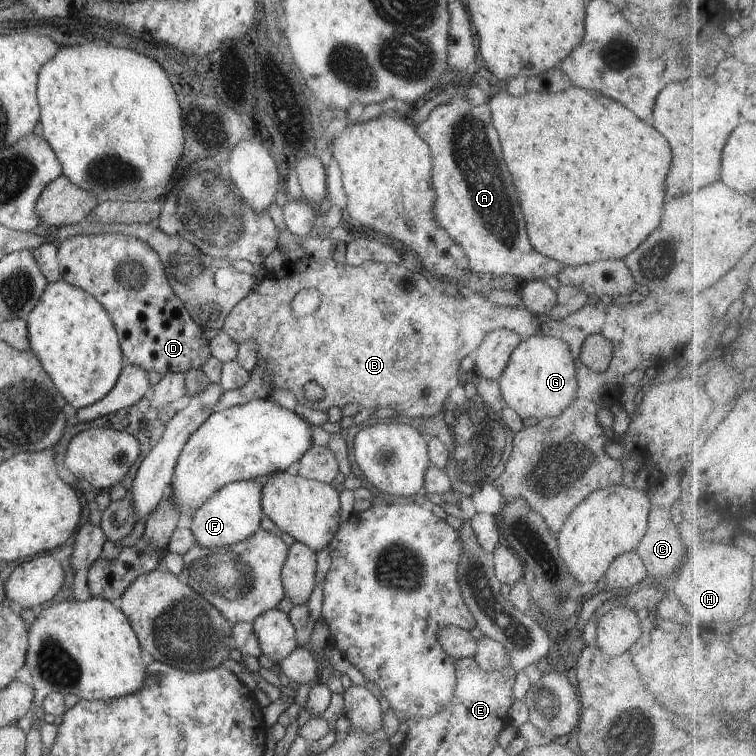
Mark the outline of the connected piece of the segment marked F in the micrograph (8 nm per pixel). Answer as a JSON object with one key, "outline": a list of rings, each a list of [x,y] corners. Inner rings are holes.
{"outline":[[[268,476],[262,477],[260,482],[254,480],[231,482],[209,496],[208,500],[192,514],[190,530],[196,538],[196,543],[206,550],[215,550],[234,546],[254,536],[260,530],[260,522],[265,515],[262,508],[262,487],[265,480],[268,480]]]}

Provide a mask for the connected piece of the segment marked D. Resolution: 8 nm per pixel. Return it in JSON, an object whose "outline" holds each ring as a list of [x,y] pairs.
{"outline":[[[120,233],[80,235],[68,238],[59,244],[57,255],[61,280],[94,296],[110,315],[127,363],[142,368],[147,373],[154,371],[166,376],[168,373],[198,370],[213,356],[208,346],[210,340],[204,337],[204,328],[194,322],[184,302],[176,296],[159,254],[146,242]]]}

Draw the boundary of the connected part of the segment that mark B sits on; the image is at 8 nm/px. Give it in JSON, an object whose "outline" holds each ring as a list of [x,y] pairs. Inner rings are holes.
{"outline":[[[306,256],[302,260],[290,262],[287,261],[281,269],[278,269],[274,273],[267,273],[263,280],[256,285],[254,290],[251,290],[250,294],[235,303],[234,308],[228,313],[226,320],[222,326],[223,331],[230,337],[238,346],[241,346],[244,342],[255,341],[256,344],[260,344],[259,352],[257,352],[256,364],[266,364],[266,376],[270,376],[270,384],[273,388],[280,388],[282,390],[290,390],[296,396],[296,402],[302,404],[302,406],[308,406],[308,408],[314,408],[314,410],[320,410],[320,412],[327,412],[332,407],[338,407],[340,409],[346,404],[358,404],[362,408],[366,415],[376,411],[378,408],[385,408],[387,406],[395,406],[397,416],[404,418],[420,418],[422,420],[432,420],[433,416],[438,415],[445,410],[449,405],[448,392],[452,390],[463,380],[458,377],[460,372],[460,364],[465,356],[469,354],[473,355],[476,348],[482,344],[482,340],[494,330],[508,329],[510,332],[517,332],[521,337],[526,339],[532,334],[540,332],[541,319],[539,315],[535,315],[528,309],[522,310],[522,308],[508,308],[508,306],[498,306],[498,304],[492,304],[488,298],[481,295],[480,292],[470,294],[470,296],[464,296],[459,294],[456,289],[450,292],[442,292],[441,289],[436,289],[431,277],[422,271],[415,265],[403,265],[398,266],[394,263],[380,263],[380,262],[364,262],[360,266],[352,266],[346,262],[339,264],[334,261],[332,257],[322,258],[322,260],[316,260],[312,256]],[[302,290],[318,290],[318,294],[322,297],[321,305],[316,308],[314,314],[308,314],[308,316],[302,316],[298,318],[294,312],[292,312],[292,300],[298,292]],[[308,382],[316,382],[324,388],[326,396],[322,402],[310,402],[306,400],[304,396],[303,387]]]}

